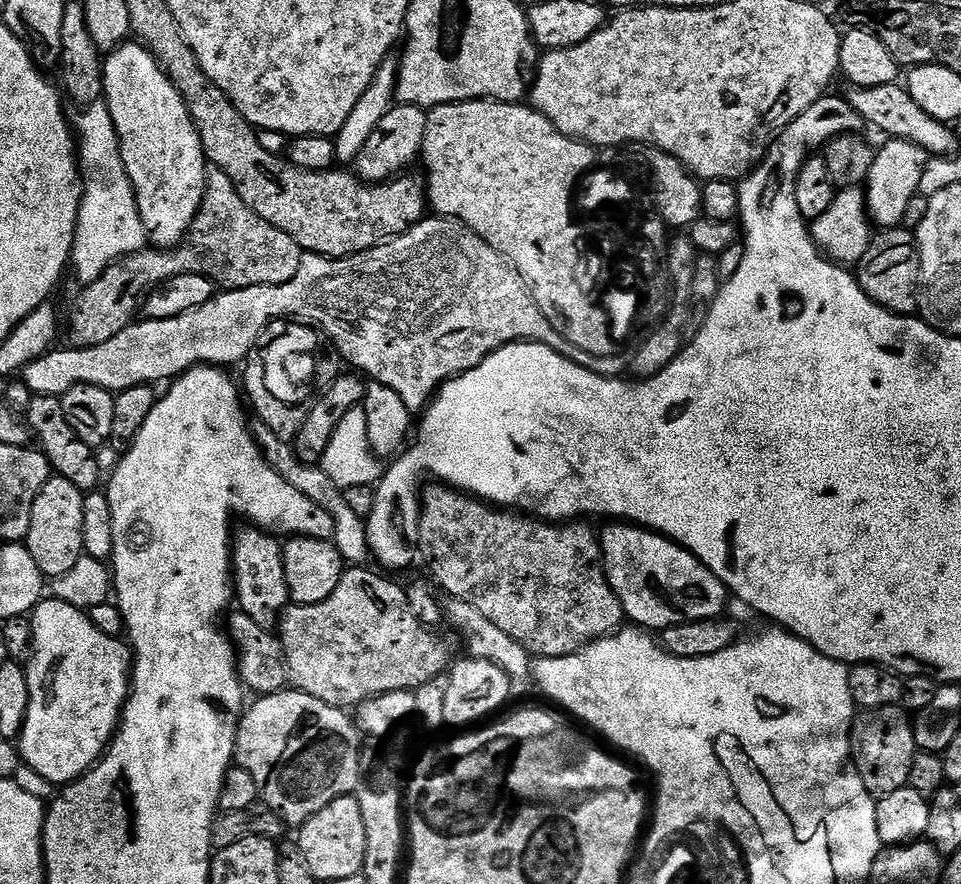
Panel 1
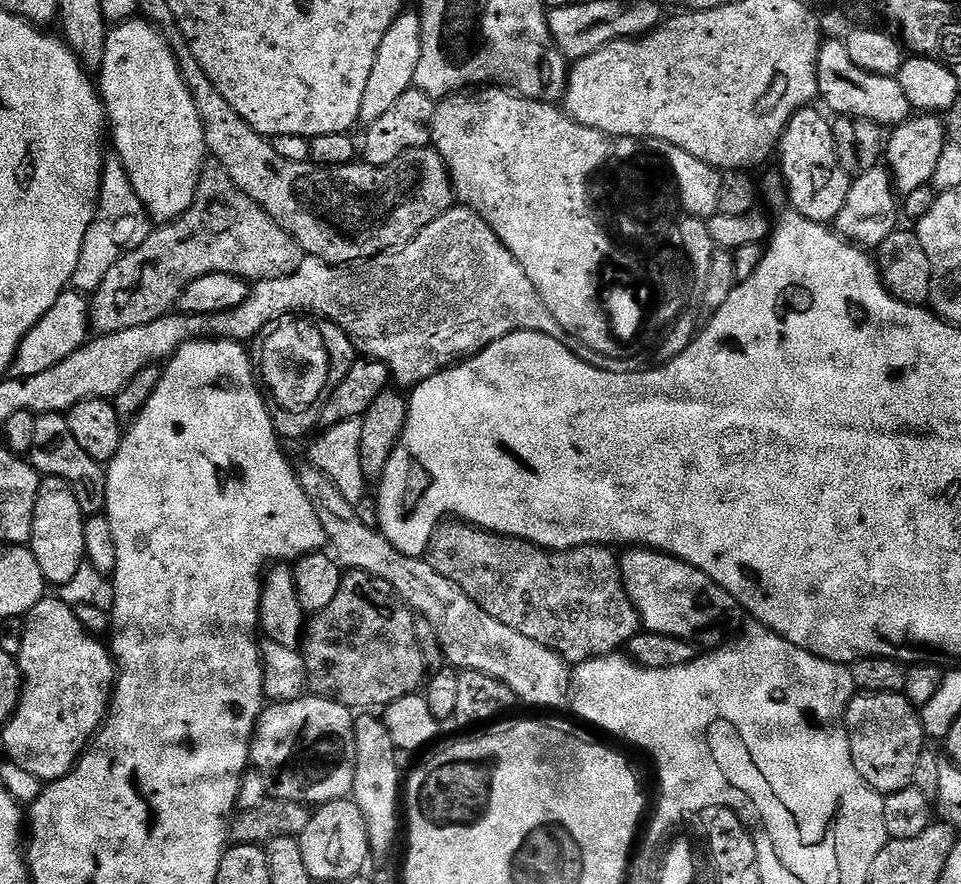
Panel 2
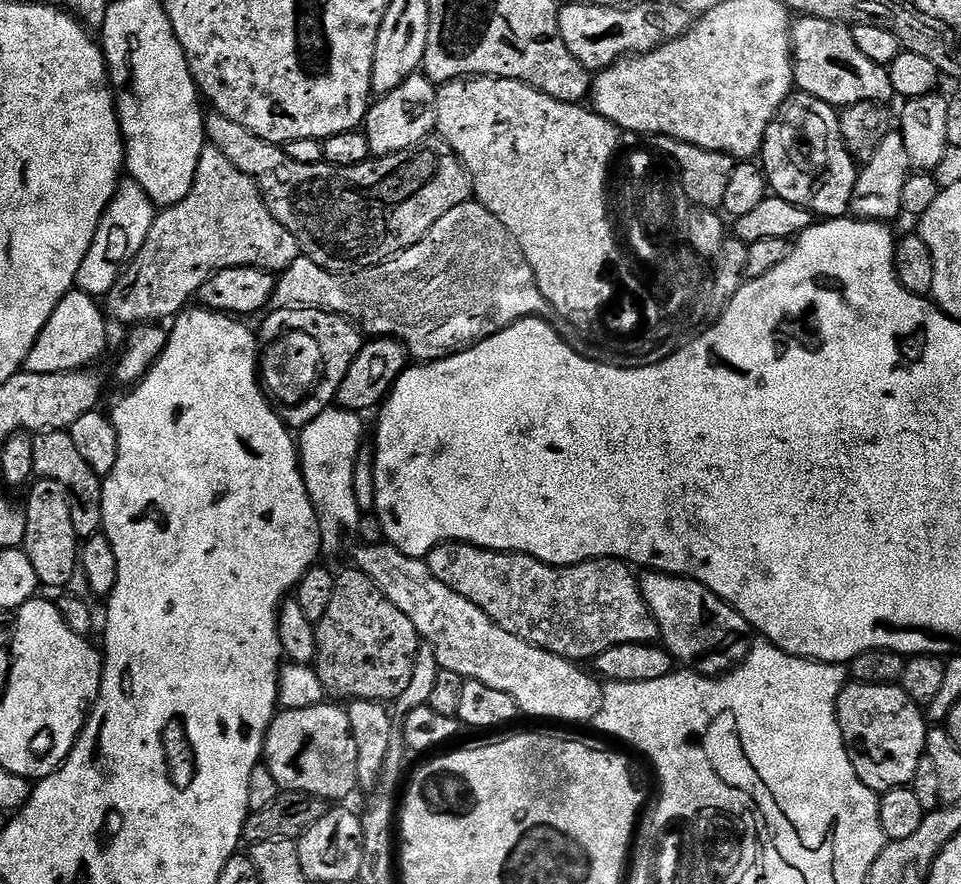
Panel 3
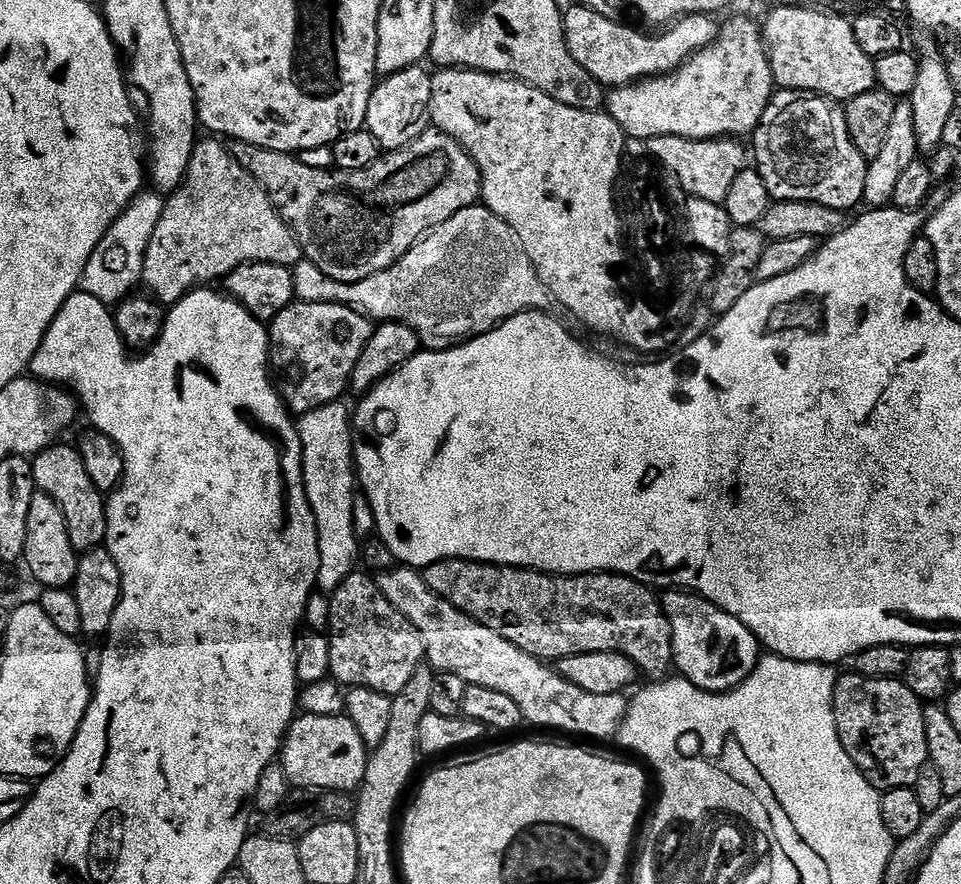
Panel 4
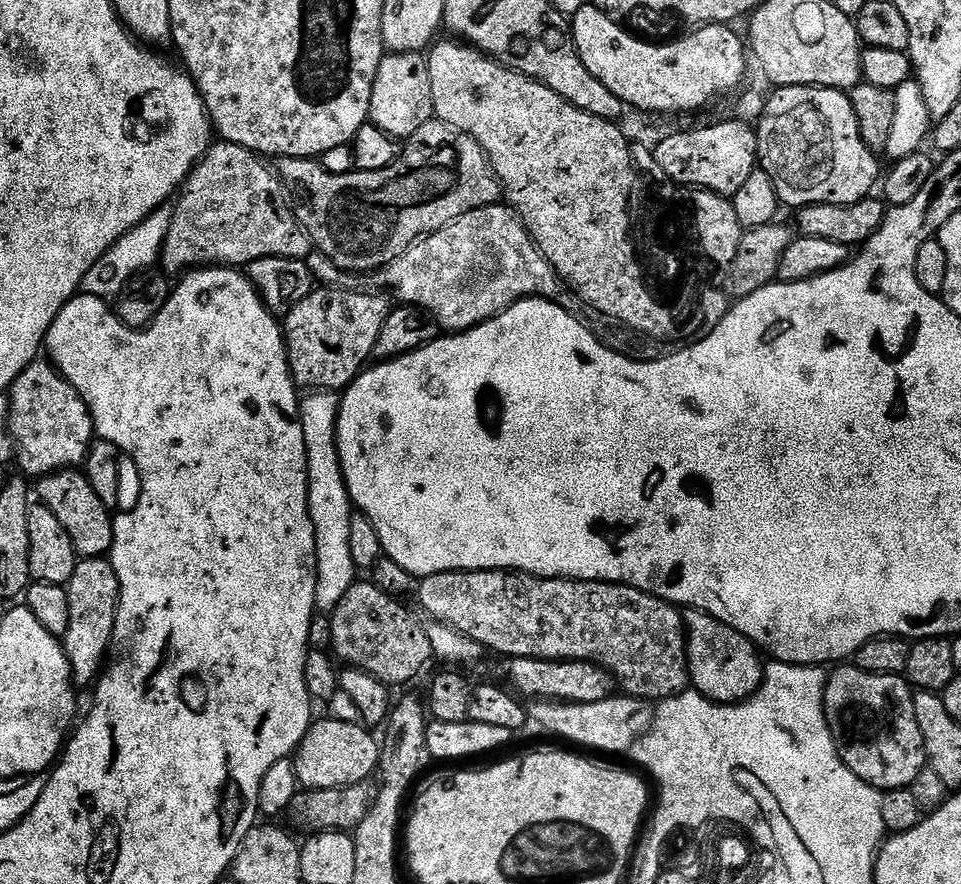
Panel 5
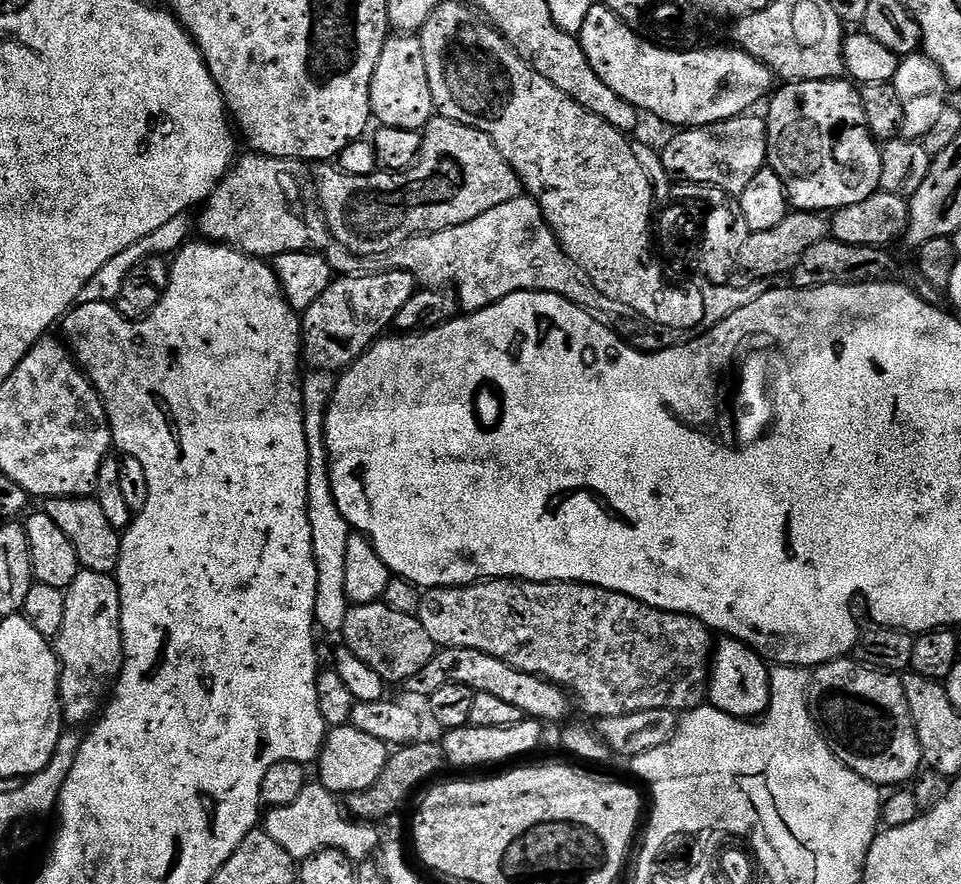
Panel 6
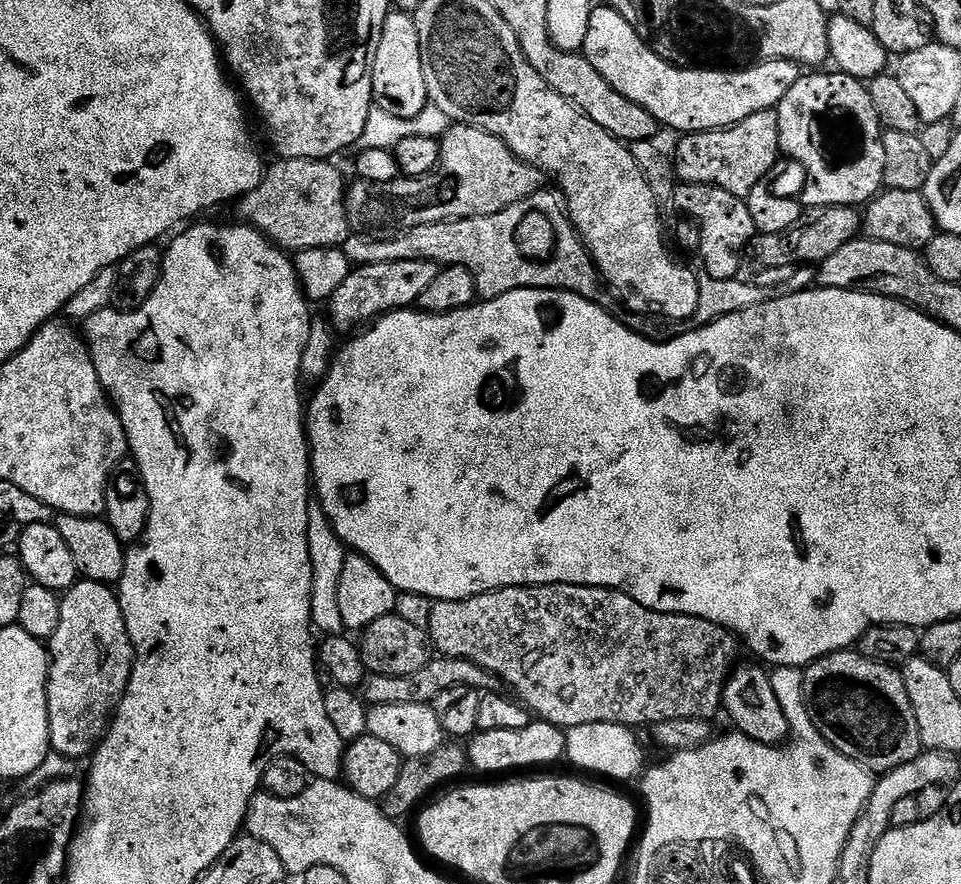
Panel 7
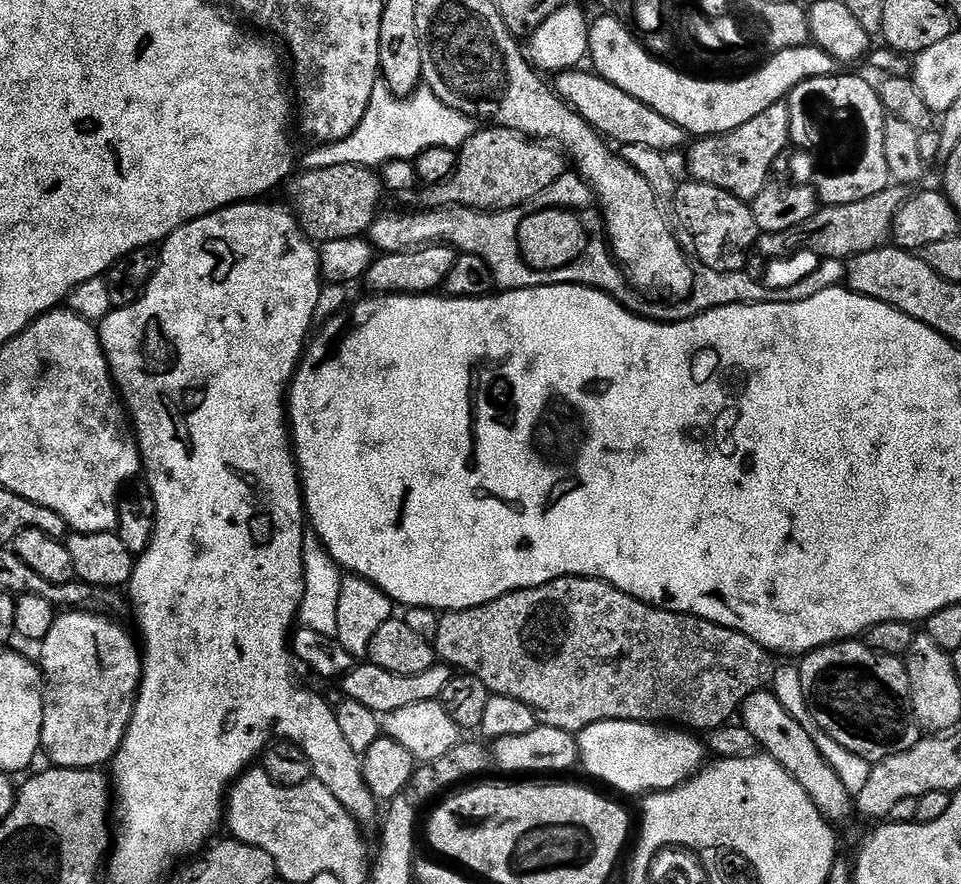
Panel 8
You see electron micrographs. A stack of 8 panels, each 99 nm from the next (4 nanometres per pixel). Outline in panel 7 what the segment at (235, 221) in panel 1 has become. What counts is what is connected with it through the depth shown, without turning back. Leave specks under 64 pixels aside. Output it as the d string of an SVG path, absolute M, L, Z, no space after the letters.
M285 160L275 161L277 164L267 169L264 181L254 190L241 196L239 219L243 223L264 233L273 244L293 253L311 248L338 248L343 246L350 235L348 226L348 211L346 210L346 183L344 176L335 168L335 163L328 160Z

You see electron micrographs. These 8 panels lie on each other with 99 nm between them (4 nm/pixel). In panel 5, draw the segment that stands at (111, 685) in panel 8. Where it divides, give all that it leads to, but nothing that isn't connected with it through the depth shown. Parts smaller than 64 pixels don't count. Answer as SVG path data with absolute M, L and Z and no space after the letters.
M80 558L67 585L70 598L70 630L62 638L64 653L72 667L72 679L77 685L97 683L112 646L116 611L120 601L118 574L108 558Z

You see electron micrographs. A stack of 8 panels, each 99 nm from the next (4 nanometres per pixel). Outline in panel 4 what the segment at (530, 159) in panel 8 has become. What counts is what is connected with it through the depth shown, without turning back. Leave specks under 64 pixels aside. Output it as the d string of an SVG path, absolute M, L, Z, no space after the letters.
M435 126L397 152L384 152L373 164L366 166L366 170L357 172L314 169L304 165L295 155L253 144L236 142L231 145L231 150L236 161L266 190L272 205L296 235L306 259L314 262L322 274L347 284L394 266L394 262L402 259L433 228L442 226L442 222L454 218L458 210L473 207L481 199L480 171L472 156L459 142Z

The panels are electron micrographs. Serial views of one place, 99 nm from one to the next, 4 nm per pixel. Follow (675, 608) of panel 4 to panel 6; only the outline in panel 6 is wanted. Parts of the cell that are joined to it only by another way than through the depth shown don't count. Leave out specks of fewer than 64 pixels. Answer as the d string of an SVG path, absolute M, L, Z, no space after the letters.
M724 638L715 645L708 673L707 703L740 720L754 720L764 715L774 698L774 680L764 657L749 644Z

